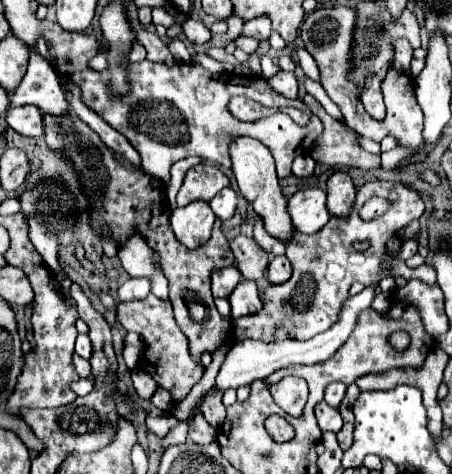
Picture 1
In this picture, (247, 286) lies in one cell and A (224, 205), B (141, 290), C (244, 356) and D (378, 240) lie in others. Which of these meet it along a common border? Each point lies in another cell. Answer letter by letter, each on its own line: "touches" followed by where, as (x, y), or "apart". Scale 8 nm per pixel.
A: apart
B: apart
C: apart
D: touches (256, 311)

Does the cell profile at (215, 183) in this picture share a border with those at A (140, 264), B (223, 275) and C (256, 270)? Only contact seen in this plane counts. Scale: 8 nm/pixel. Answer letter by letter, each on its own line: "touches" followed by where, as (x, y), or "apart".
A: apart
B: apart
C: apart

